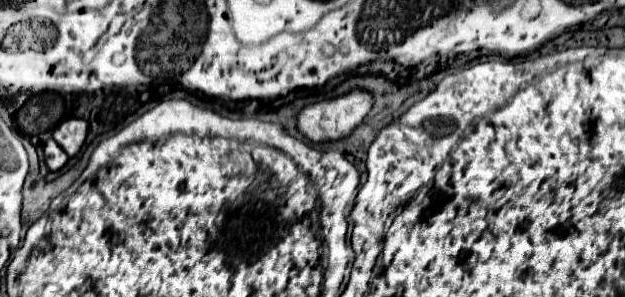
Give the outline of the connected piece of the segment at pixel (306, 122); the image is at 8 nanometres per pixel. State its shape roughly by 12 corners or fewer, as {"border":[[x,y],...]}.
{"border":[[367,89],[305,105],[297,131],[311,143],[349,137],[373,109]]}

